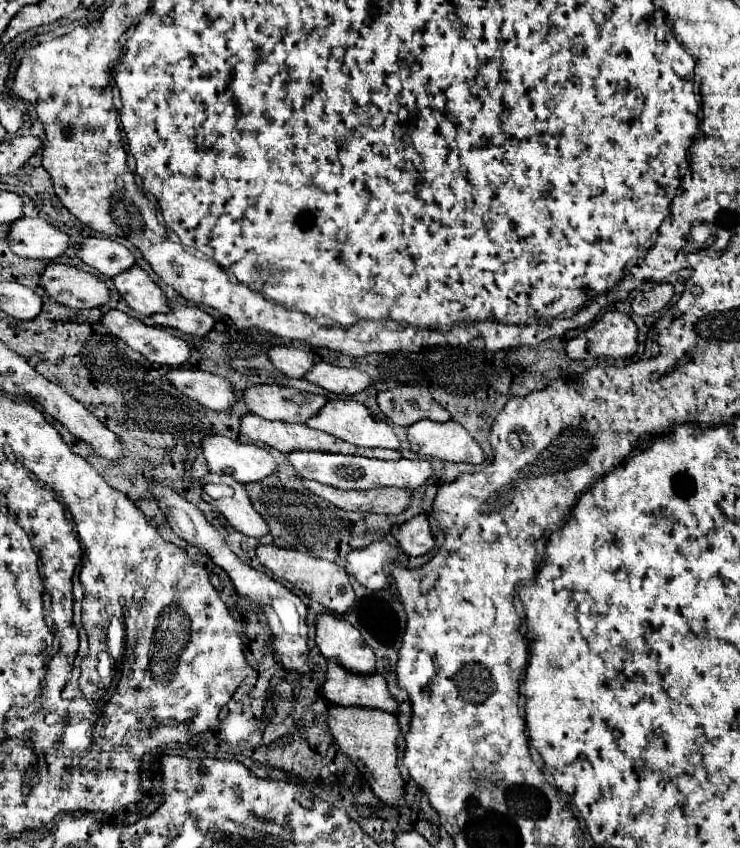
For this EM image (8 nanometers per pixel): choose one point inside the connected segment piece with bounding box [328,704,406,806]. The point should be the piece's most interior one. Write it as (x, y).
(369, 738)

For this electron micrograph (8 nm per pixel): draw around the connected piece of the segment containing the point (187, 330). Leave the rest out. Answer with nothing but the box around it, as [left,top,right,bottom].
[152,304,214,336]

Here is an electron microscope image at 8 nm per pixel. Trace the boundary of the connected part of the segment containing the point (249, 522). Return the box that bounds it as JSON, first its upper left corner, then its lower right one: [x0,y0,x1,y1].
[202,472,270,538]

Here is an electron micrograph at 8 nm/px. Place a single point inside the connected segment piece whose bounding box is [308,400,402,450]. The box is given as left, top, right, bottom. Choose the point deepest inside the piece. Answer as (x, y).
(349, 420)

